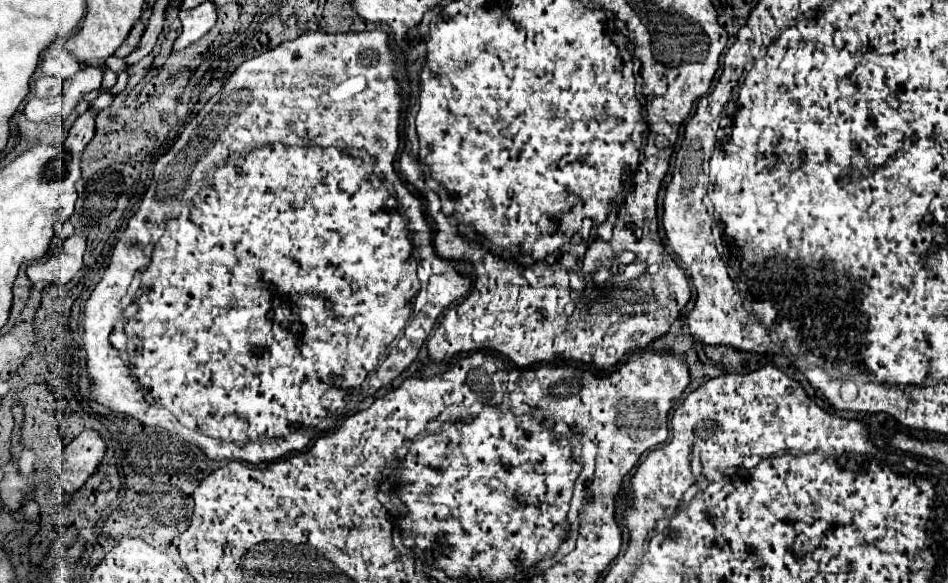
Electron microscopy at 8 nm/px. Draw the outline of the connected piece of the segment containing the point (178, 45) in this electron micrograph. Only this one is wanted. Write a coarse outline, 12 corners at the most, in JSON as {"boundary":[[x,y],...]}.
{"boundary":[[202,3],[180,11],[180,51],[198,41],[216,23],[216,5]]}

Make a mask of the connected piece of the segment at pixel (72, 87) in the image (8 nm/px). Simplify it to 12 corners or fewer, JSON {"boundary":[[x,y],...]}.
{"boundary":[[84,67],[64,81],[64,117],[82,99],[100,89],[98,67]]}

